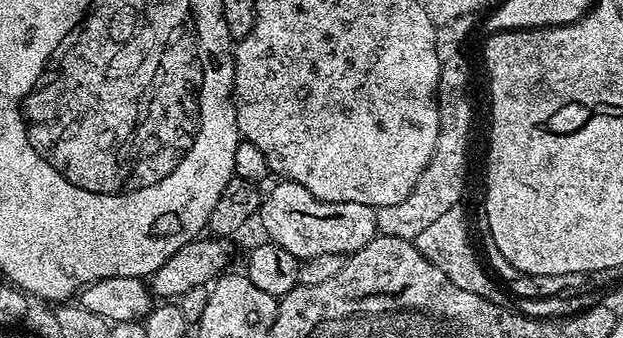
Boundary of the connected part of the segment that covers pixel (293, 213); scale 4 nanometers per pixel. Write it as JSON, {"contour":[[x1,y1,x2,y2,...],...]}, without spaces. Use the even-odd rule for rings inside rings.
{"contour":[[281,180,262,197,259,223,265,229,264,237,270,242,287,248,300,260,307,256,320,256,322,252,350,255,363,249,376,238,377,211,367,204,328,202,319,200,303,188,303,184]]}

